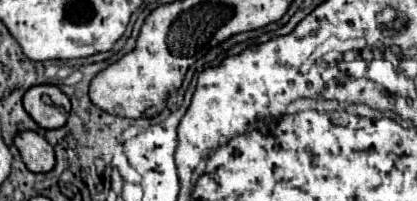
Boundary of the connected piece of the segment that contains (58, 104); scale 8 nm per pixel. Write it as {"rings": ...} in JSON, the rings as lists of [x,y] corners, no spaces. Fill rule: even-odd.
{"rings":[[[40,84],[24,94],[24,108],[38,126],[62,128],[70,114],[70,100],[58,86]]]}

